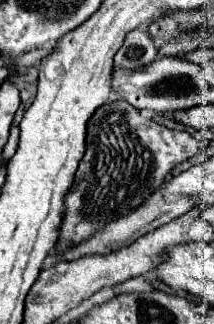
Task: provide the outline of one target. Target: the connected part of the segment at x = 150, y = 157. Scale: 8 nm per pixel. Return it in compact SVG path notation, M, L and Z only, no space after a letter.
M114 100L98 108L88 124L86 154L76 172L76 180L66 194L66 214L60 228L60 244L54 252L62 252L66 244L86 240L90 232L98 232L102 224L136 208L164 184L164 176L180 162L198 152L198 142L180 130L164 128L148 118L142 118L136 108L124 100Z

